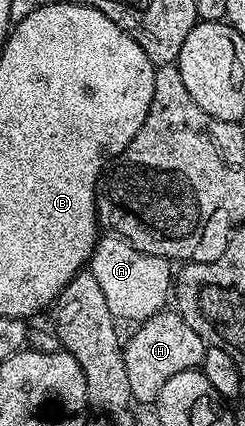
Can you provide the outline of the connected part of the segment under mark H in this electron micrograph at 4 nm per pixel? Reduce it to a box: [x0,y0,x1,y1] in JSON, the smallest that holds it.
[123,311,205,407]

